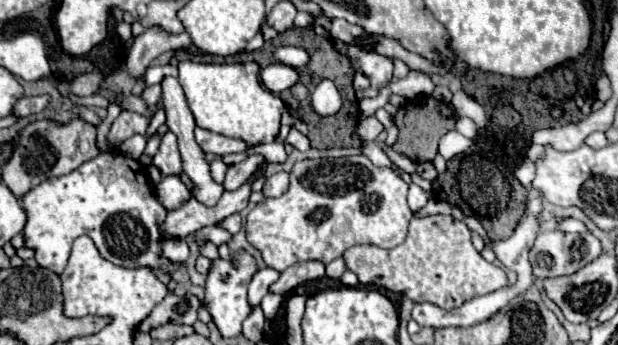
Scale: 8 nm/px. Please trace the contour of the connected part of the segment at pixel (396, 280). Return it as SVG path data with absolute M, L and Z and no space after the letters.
M452 216L412 218L404 244L384 250L372 244L356 246L344 252L348 270L352 270L360 284L386 288L408 296L414 302L430 302L440 308L460 308L464 302L496 292L508 286L506 272L486 262L470 242L470 230Z

